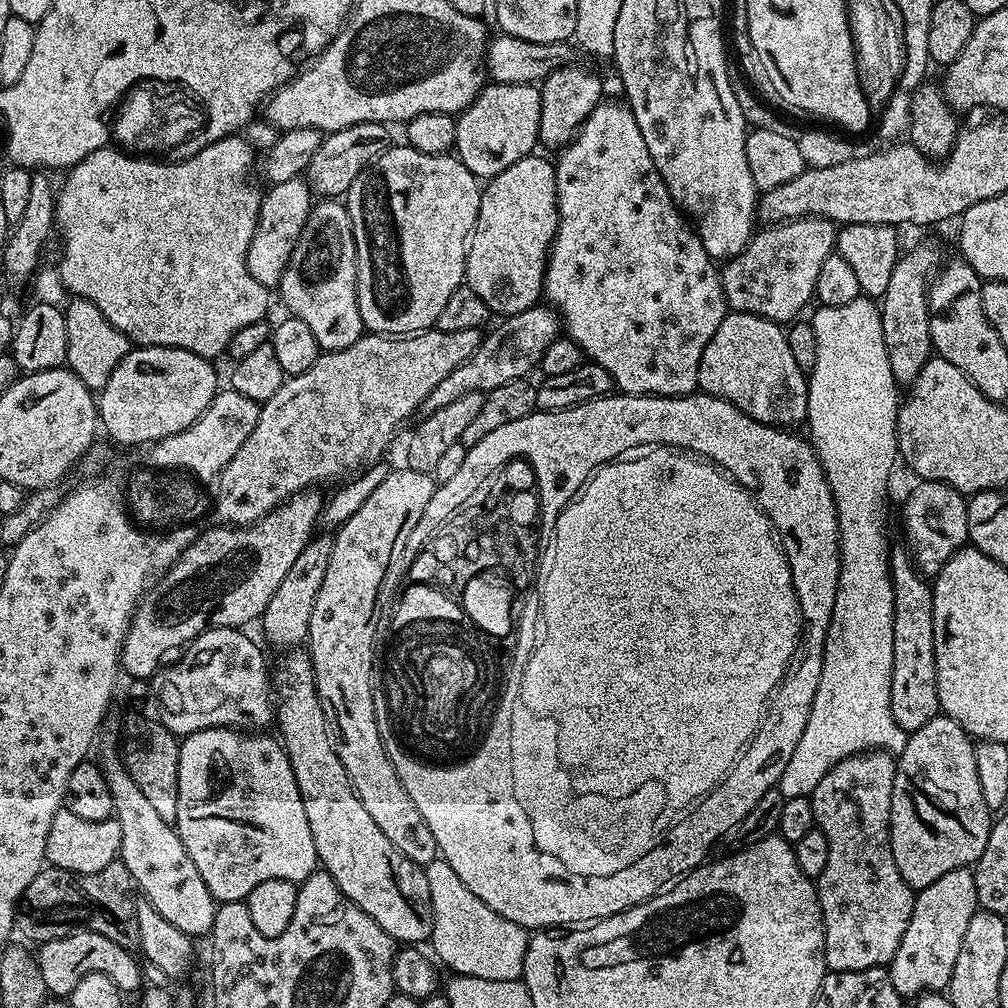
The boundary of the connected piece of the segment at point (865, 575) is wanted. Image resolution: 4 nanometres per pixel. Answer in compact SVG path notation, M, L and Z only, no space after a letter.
M861 298L854 302L846 302L846 306L823 306L817 307L817 312L810 316L810 323L816 339L816 361L810 369L808 376L808 418L806 428L812 431L810 443L816 450L816 456L824 471L826 482L832 491L836 517L838 518L838 530L840 531L840 589L834 598L834 614L830 618L830 626L826 634L826 646L824 647L824 661L822 662L822 678L818 682L818 694L814 694L814 702L810 710L810 718L806 722L806 730L802 739L798 741L798 750L794 750L790 762L786 762L786 770L782 770L782 778L778 785L780 793L785 800L798 798L799 796L811 797L812 791L826 778L826 774L838 762L856 755L865 750L883 750L889 754L898 754L904 748L909 733L903 732L894 722L890 710L890 678L892 677L892 663L894 662L894 590L892 589L892 565L890 563L890 547L888 548L888 479L892 476L892 467L898 464L898 445L896 442L896 413L898 411L898 399L896 400L896 388L898 381L890 370L890 358L888 347L882 338L882 318L877 301L872 298Z

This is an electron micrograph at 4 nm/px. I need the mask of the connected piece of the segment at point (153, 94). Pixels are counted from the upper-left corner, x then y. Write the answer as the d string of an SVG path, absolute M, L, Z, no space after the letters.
M143 76L132 80L128 91L110 106L108 144L129 154L160 154L179 146L195 132L203 133L210 123L208 100L200 96L200 88L192 88L180 76Z

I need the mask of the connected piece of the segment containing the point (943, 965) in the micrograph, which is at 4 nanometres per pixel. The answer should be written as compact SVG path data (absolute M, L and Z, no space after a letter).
M968 868L950 870L950 874L942 874L938 882L916 892L910 926L906 926L906 934L902 934L902 942L898 942L898 950L888 968L894 990L898 990L902 998L919 998L947 989L954 974L954 962L958 962L958 950L962 950L966 926L970 926L970 918L974 918L977 911L976 887Z

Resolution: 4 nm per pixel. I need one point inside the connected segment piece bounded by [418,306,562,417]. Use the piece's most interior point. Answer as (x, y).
(517, 344)

